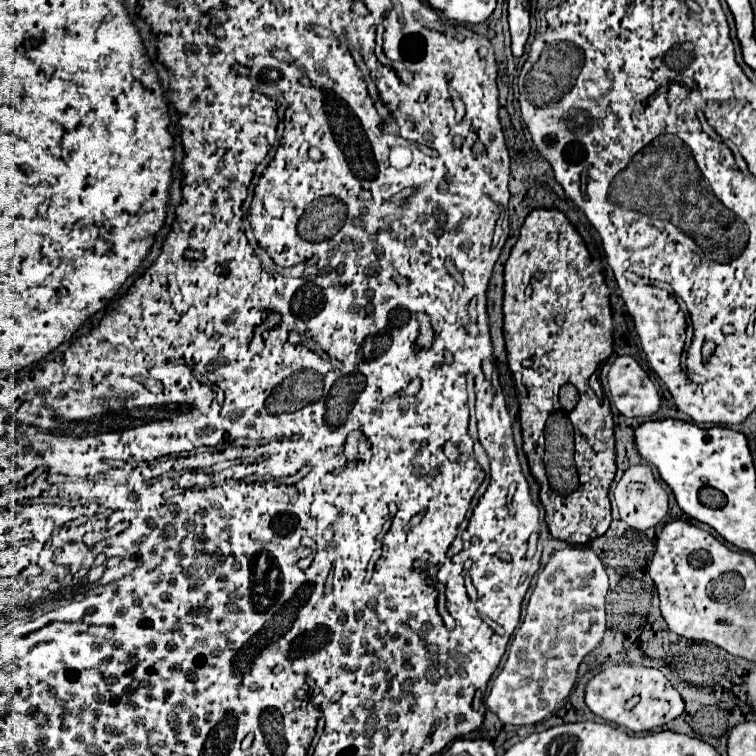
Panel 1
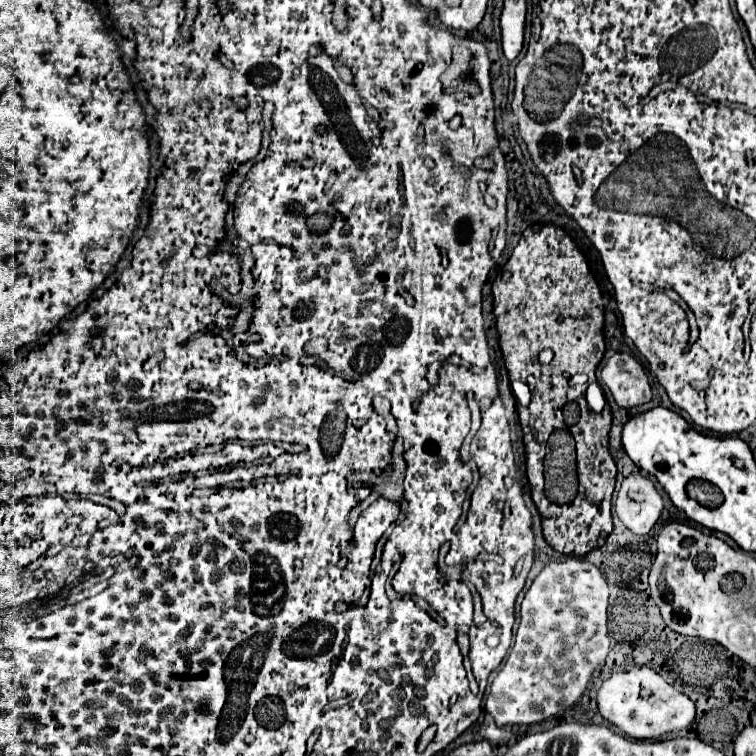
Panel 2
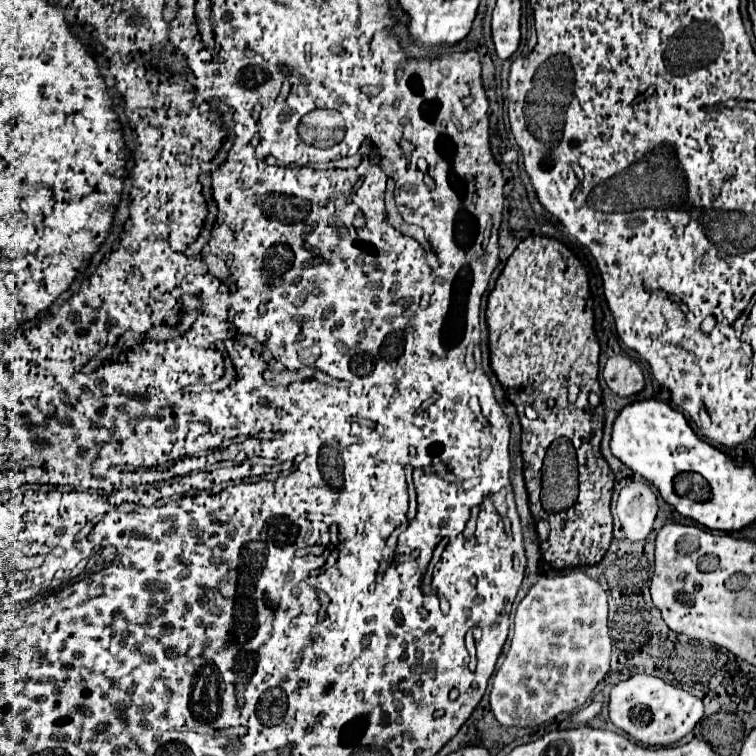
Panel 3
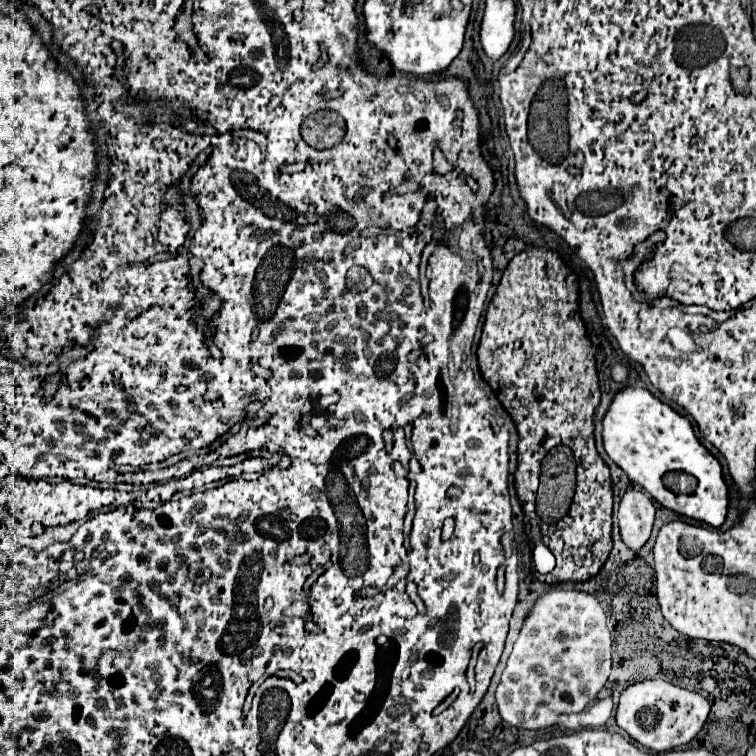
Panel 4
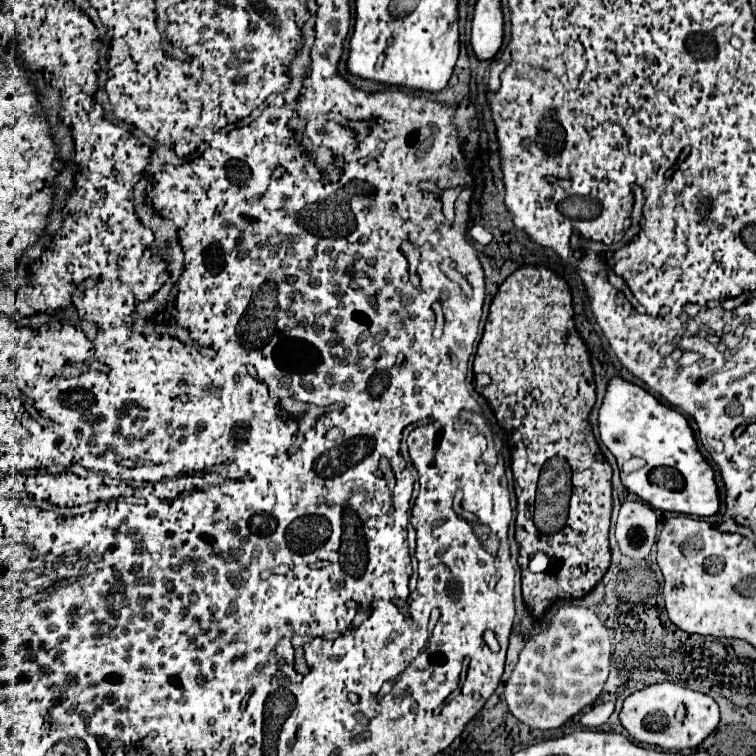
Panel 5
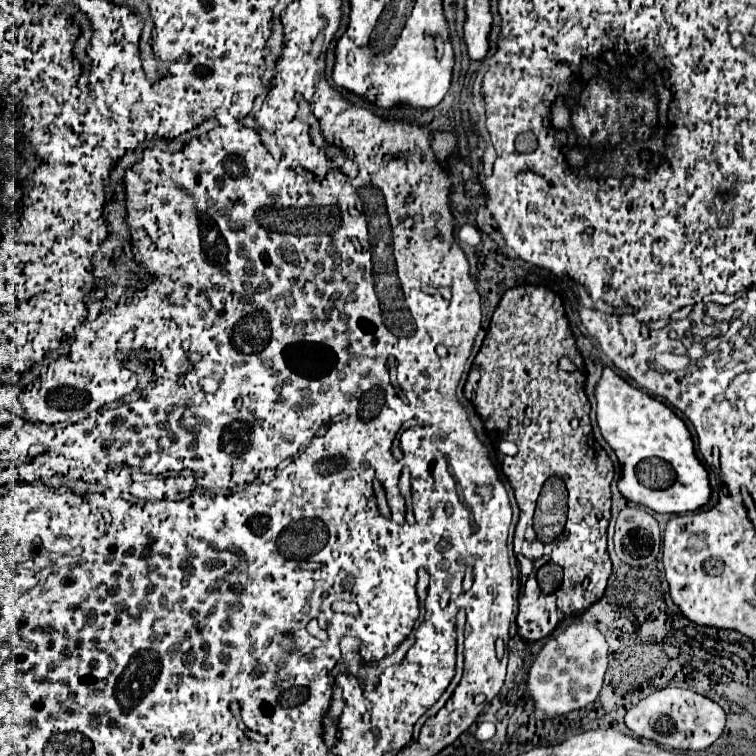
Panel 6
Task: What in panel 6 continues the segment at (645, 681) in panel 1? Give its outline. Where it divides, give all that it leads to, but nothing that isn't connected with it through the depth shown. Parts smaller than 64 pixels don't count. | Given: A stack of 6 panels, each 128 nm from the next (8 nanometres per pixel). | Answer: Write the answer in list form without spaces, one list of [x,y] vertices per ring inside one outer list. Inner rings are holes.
[[[668,686],[658,690],[638,702],[632,710],[626,712],[626,726],[640,738],[654,740],[666,748],[674,750],[706,750],[710,748],[726,728],[724,710],[710,698],[696,694],[692,690],[682,690]]]

